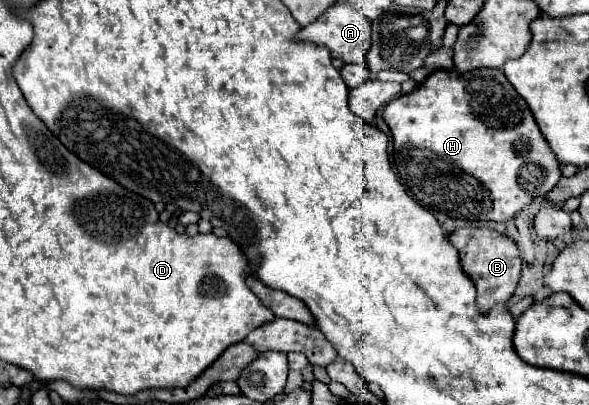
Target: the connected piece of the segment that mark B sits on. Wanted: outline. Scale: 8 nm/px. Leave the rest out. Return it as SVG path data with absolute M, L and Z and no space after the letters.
M459 228L449 236L449 242L459 250L461 266L477 286L477 308L487 314L495 304L505 304L519 282L521 256L515 242L491 228Z

